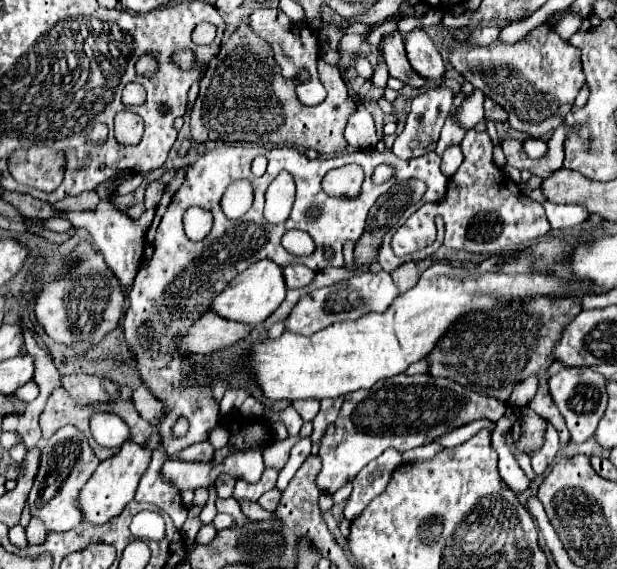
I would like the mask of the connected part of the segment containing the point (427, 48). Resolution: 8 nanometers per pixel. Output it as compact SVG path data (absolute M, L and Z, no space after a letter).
M414 27L404 37L404 47L406 47L406 57L418 75L430 79L440 79L444 75L442 55L434 47L432 39L422 31L422 27Z

